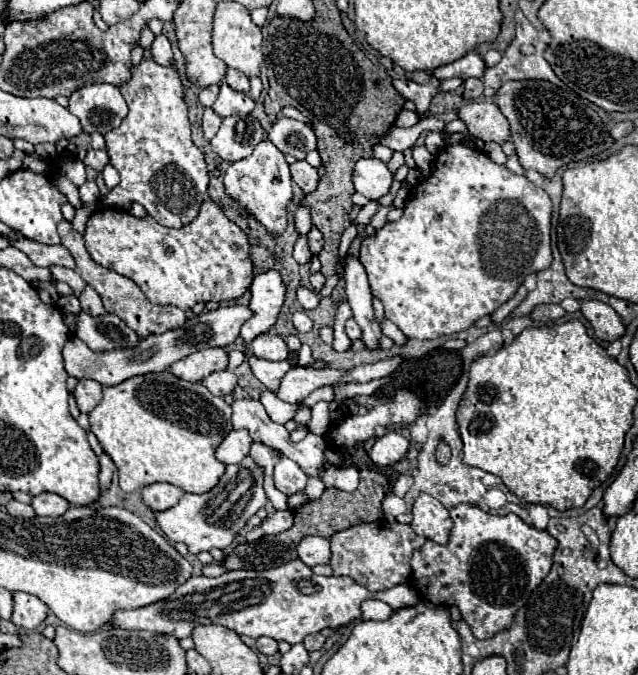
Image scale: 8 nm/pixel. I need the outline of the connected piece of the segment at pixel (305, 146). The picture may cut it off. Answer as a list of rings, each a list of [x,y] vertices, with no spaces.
[[[278,118],[268,132],[268,140],[280,152],[292,154],[296,160],[304,160],[306,154],[316,146],[314,130],[308,124],[292,118]]]

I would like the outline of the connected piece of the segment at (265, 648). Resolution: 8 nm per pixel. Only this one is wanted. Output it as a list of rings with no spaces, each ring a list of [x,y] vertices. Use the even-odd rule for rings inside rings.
[[[262,636],[256,640],[256,648],[266,654],[266,656],[272,656],[278,652],[278,642],[274,638],[268,638],[268,636]]]

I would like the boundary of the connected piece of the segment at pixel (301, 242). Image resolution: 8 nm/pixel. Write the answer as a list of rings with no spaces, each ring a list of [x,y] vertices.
[[[300,236],[298,242],[294,244],[294,260],[298,264],[306,264],[310,258],[312,258],[312,252],[308,248],[308,240],[306,240],[306,236]]]

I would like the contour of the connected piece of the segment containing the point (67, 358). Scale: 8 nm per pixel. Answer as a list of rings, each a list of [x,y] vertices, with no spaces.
[[[248,306],[218,308],[214,312],[204,312],[204,314],[198,314],[190,320],[186,320],[186,324],[176,330],[168,330],[164,334],[150,334],[150,336],[142,338],[134,348],[108,350],[108,352],[94,352],[82,340],[72,336],[64,346],[64,368],[66,368],[68,376],[74,376],[76,380],[96,380],[102,386],[116,386],[134,376],[142,376],[148,372],[164,372],[174,362],[190,356],[202,348],[234,344],[234,340],[240,336],[242,324],[248,318],[250,318]]]

